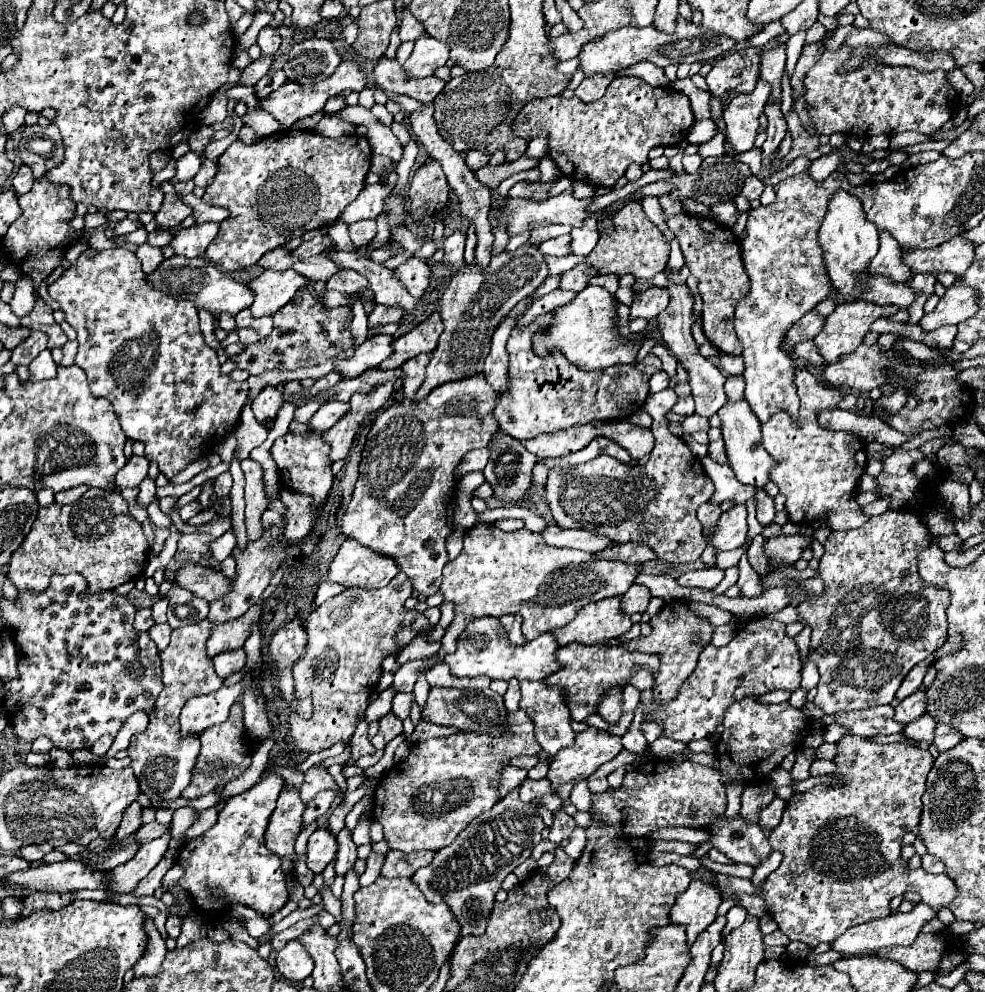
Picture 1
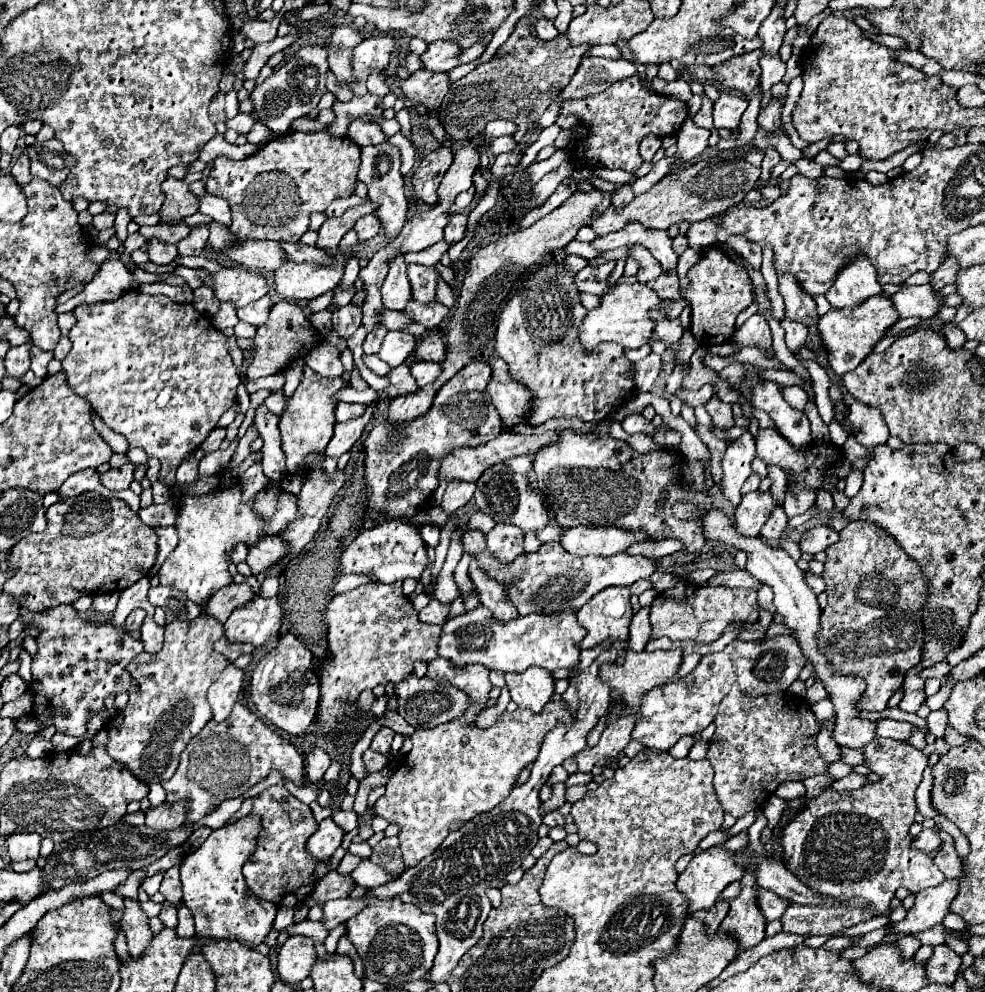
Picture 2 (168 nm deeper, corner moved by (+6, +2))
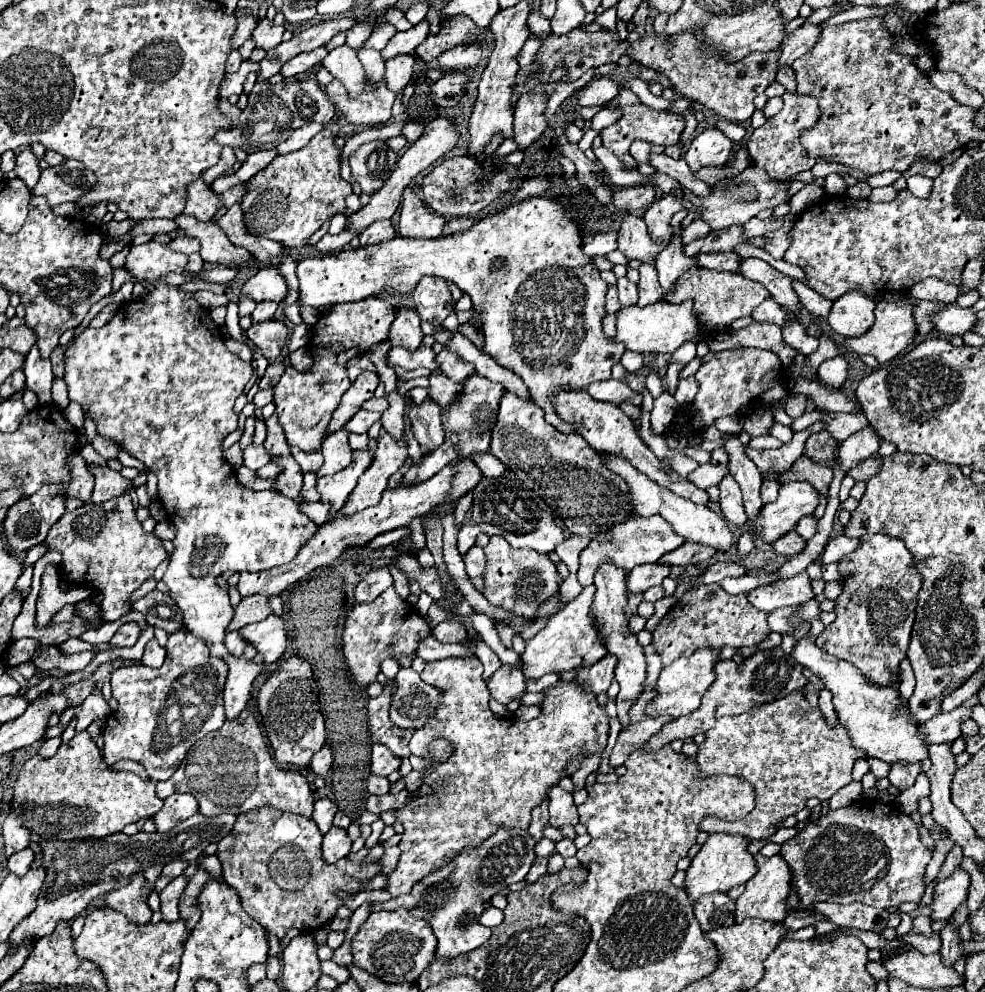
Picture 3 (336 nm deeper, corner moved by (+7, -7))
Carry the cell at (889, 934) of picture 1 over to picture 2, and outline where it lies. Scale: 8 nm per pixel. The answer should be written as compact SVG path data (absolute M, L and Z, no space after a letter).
M945 880L935 888L925 888L915 898L913 908L907 910L905 920L891 922L891 932L895 934L919 934L943 920L949 912L949 904L957 894L957 880Z

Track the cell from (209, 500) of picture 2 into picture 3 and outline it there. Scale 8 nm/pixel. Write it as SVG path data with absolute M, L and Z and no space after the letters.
M156 241L132 245L126 257L126 269L137 279L150 281L152 289L146 299L122 305L114 319L104 327L88 327L70 343L66 349L64 381L68 385L70 401L76 401L90 411L98 433L114 439L158 477L158 497L168 519L172 519L170 523L176 527L176 551L170 555L170 565L162 581L168 585L170 597L180 607L186 629L204 639L210 653L230 667L224 687L224 709L226 717L234 719L248 705L252 683L264 671L264 665L252 665L252 661L236 659L224 647L226 627L234 617L234 609L230 605L228 591L214 585L214 579L226 570L259 572L286 565L296 557L302 545L306 545L312 533L318 531L318 527L298 511L296 501L284 497L282 493L252 491L238 485L236 477L232 477L234 469L224 461L222 441L238 427L238 415L232 407L246 383L252 379L254 369L250 363L226 349L220 327L216 327L212 321L210 311L194 299L194 293L180 291L174 285L158 281L170 272L182 273L186 261L186 255L176 253Z

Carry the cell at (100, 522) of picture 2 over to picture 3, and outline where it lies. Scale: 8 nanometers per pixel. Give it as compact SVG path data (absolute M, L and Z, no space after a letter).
M130 495L106 503L86 503L76 511L64 513L50 529L46 541L50 549L62 553L60 573L74 587L90 587L104 595L104 621L118 621L130 613L130 595L154 575L154 569L168 557L162 541L142 531Z

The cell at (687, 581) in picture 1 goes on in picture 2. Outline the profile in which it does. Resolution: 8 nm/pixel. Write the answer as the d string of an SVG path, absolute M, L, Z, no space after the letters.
M735 570L735 572L717 572L709 578L709 584L715 586L727 586L727 588L753 588L757 590L761 584L755 580L747 570Z

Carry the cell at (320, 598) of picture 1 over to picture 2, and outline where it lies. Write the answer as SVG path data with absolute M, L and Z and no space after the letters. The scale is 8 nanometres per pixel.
M353 574L351 576L339 576L335 586L333 586L333 596L347 592L347 590L353 590L359 584L367 584L367 582L371 582L371 578L367 578L367 576L353 576Z

